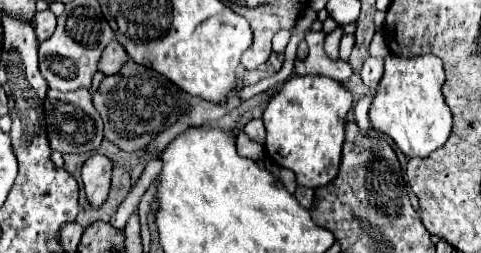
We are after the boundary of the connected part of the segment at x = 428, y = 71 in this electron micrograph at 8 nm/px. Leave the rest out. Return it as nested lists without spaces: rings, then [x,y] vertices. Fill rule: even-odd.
[[[389,54],[385,58],[385,74],[377,86],[369,118],[375,130],[391,136],[407,158],[425,158],[441,148],[451,132],[451,110],[445,104],[441,84],[445,80],[443,64],[433,54],[399,58]]]

